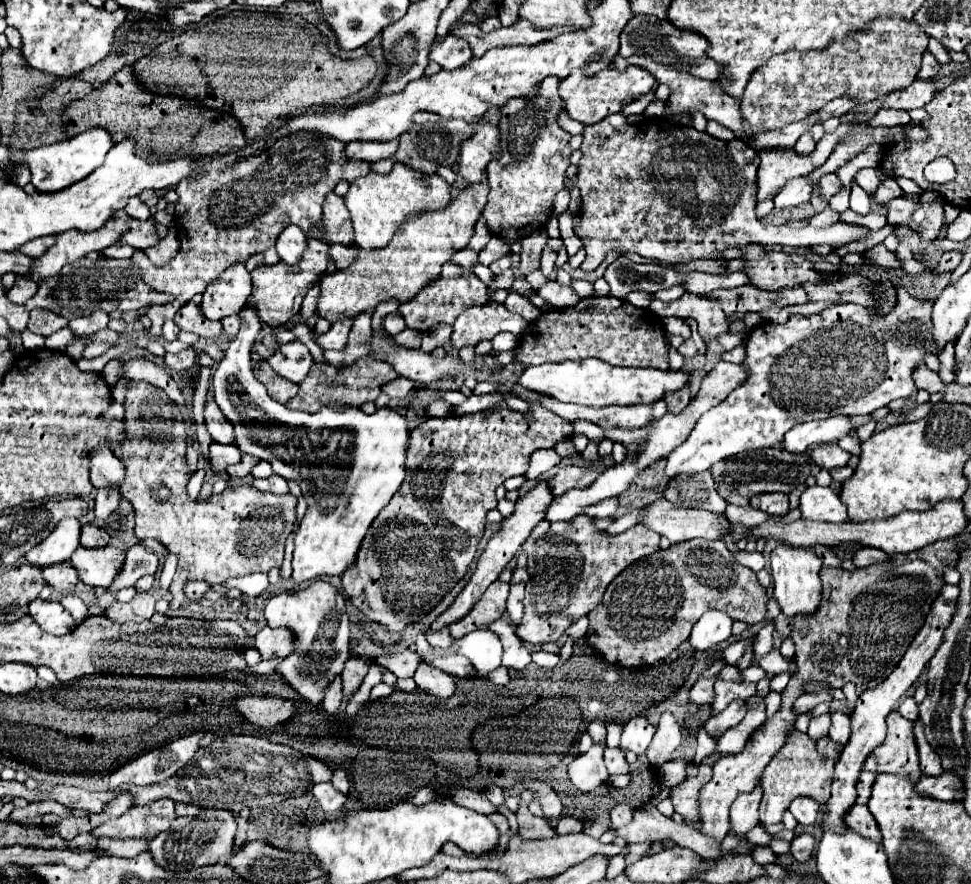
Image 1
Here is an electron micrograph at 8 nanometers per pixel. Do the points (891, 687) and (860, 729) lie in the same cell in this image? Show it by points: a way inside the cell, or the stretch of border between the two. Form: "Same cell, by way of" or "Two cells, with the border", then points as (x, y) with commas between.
Same cell, by way of (862, 730)

